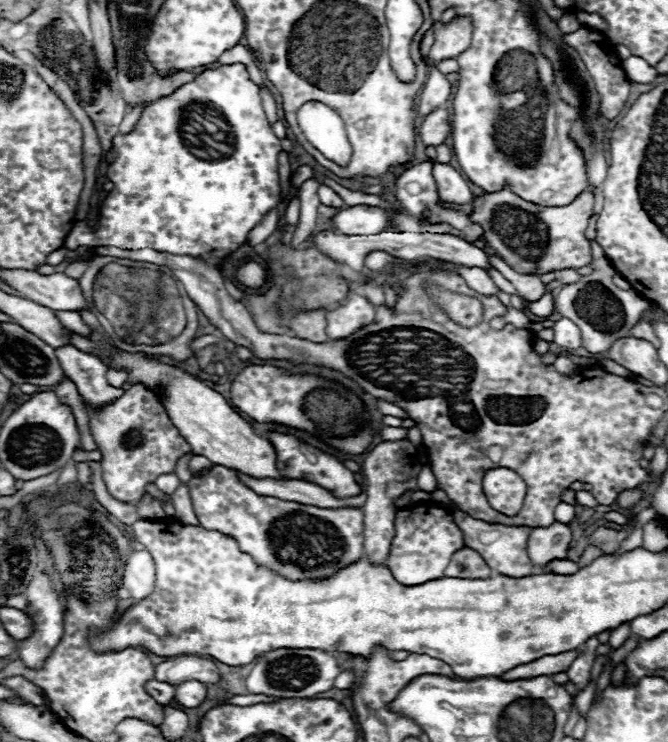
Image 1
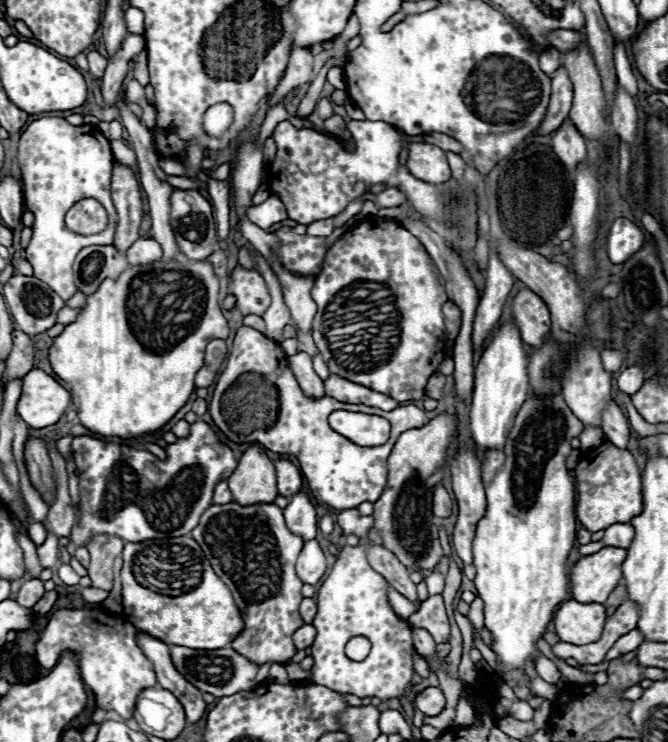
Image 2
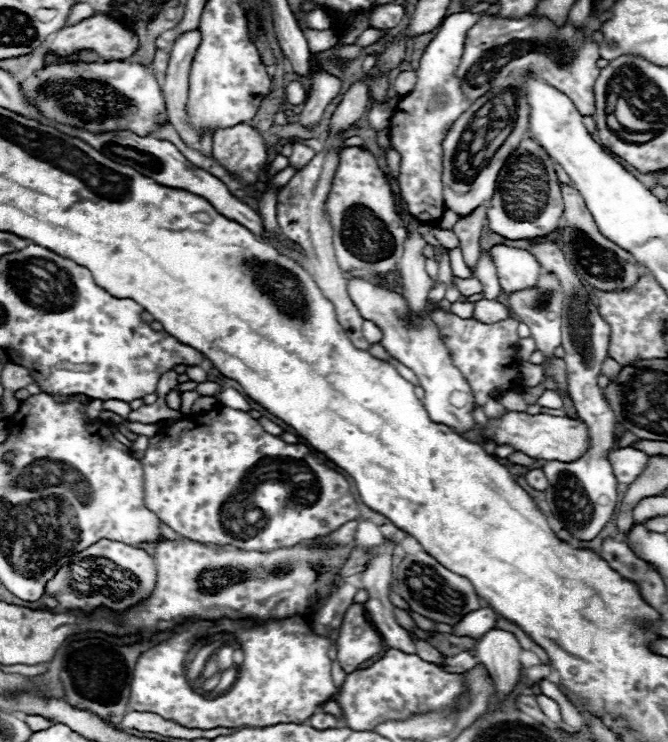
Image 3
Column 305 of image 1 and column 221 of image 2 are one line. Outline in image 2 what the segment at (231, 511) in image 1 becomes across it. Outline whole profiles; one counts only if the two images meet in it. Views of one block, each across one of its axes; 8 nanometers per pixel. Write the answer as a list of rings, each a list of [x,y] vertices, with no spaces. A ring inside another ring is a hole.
[[[236,502],[212,504],[200,518],[200,524],[190,536],[202,546],[214,572],[232,590],[234,600],[244,618],[244,630],[230,644],[242,656],[264,662],[286,664],[296,648],[292,644],[292,632],[300,628],[298,606],[302,600],[302,580],[296,576],[294,564],[304,546],[304,540],[290,532],[282,508],[276,504],[252,504],[242,506]],[[280,628],[280,630],[262,630]]]

